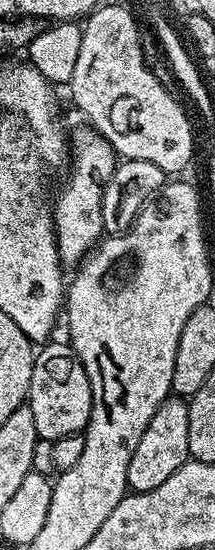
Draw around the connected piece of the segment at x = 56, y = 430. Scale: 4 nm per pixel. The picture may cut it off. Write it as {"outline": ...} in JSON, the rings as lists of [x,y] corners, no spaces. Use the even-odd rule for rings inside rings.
{"outline":[[[66,342],[54,343],[47,343],[37,349],[28,393],[32,419],[36,421],[38,439],[42,442],[55,442],[66,436],[79,435],[90,421],[94,401],[88,374],[74,349]]]}

